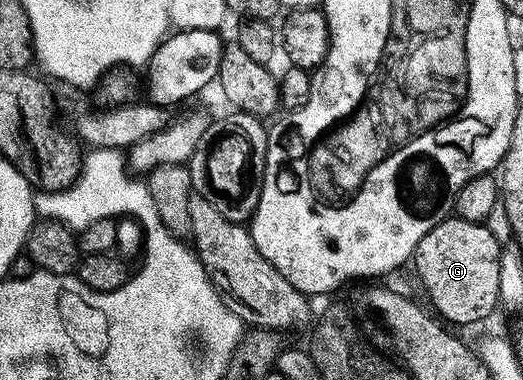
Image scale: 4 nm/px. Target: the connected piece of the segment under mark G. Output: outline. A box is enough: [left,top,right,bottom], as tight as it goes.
[414,217,502,324]

